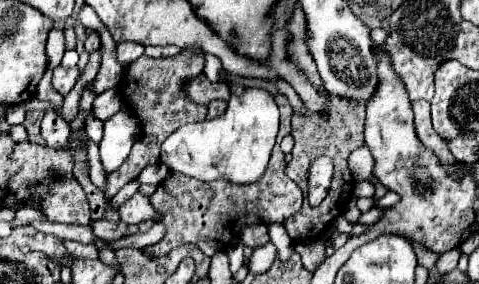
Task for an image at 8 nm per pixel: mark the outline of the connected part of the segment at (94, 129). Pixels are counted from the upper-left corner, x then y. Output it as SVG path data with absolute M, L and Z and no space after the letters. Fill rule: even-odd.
M91 110L91 112L89 112L89 116L87 116L85 130L87 130L89 138L91 138L95 144L99 144L99 142L101 142L101 136L103 136L103 124L97 124L97 120L95 120L95 116L93 116L93 110Z

